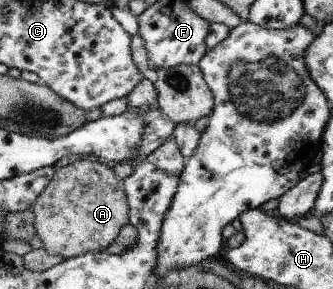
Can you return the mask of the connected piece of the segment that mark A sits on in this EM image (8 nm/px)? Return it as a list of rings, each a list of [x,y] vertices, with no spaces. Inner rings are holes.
[[[73,158],[65,166],[54,168],[54,173],[46,187],[36,196],[31,205],[33,228],[37,245],[48,255],[72,258],[85,253],[104,252],[116,236],[122,225],[128,224],[128,206],[122,180],[112,170],[112,165],[105,161]]]

